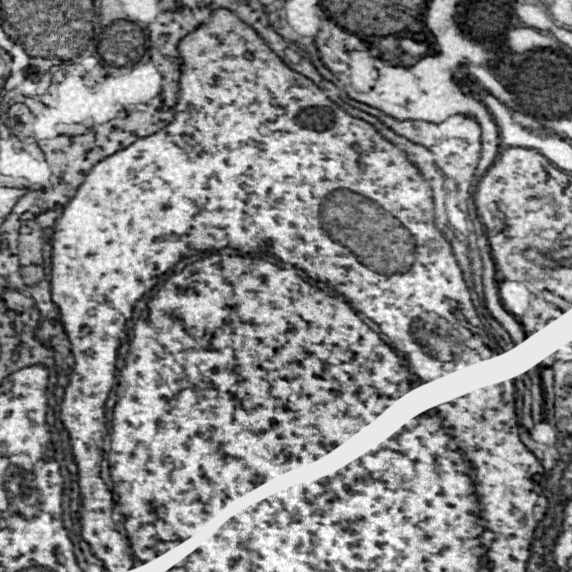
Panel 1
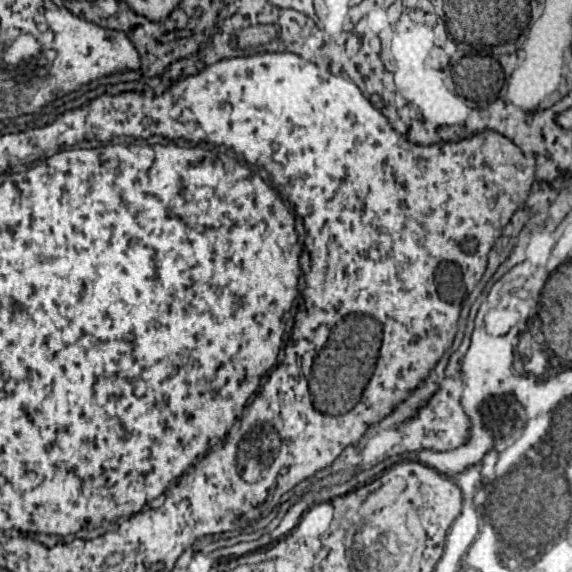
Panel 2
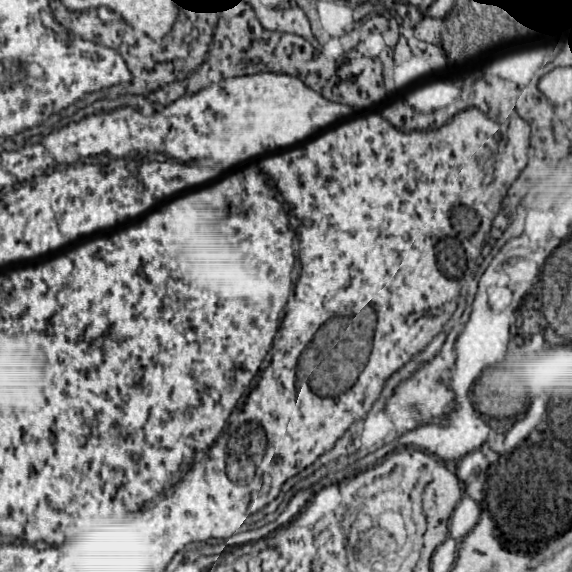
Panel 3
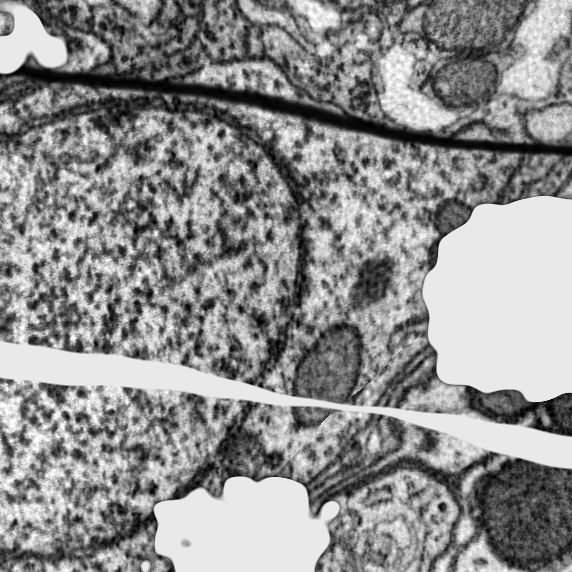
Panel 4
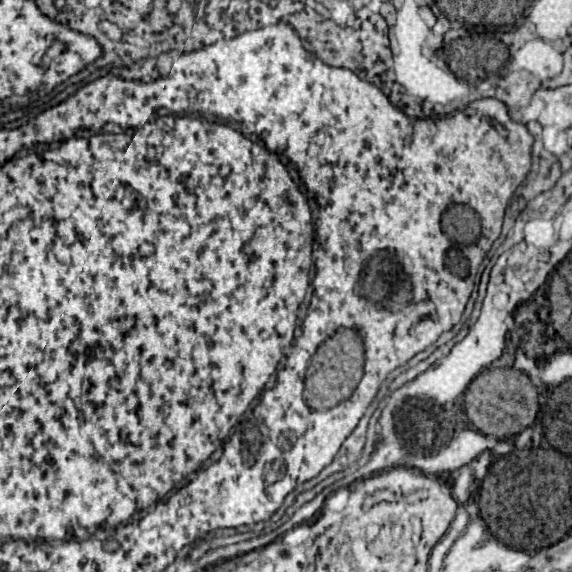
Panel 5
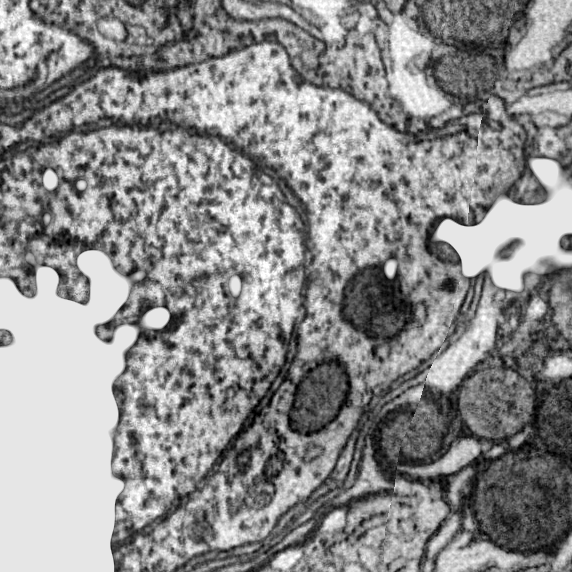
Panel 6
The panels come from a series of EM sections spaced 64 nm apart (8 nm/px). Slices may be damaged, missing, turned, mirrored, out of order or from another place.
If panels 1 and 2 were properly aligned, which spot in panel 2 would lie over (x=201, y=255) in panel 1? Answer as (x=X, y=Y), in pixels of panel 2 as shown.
(x=285, y=208)

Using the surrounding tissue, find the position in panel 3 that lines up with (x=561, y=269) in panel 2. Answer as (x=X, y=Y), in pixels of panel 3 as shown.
(x=562, y=247)

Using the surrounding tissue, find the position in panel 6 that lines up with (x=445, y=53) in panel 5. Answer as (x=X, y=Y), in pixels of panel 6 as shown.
(x=437, y=73)

